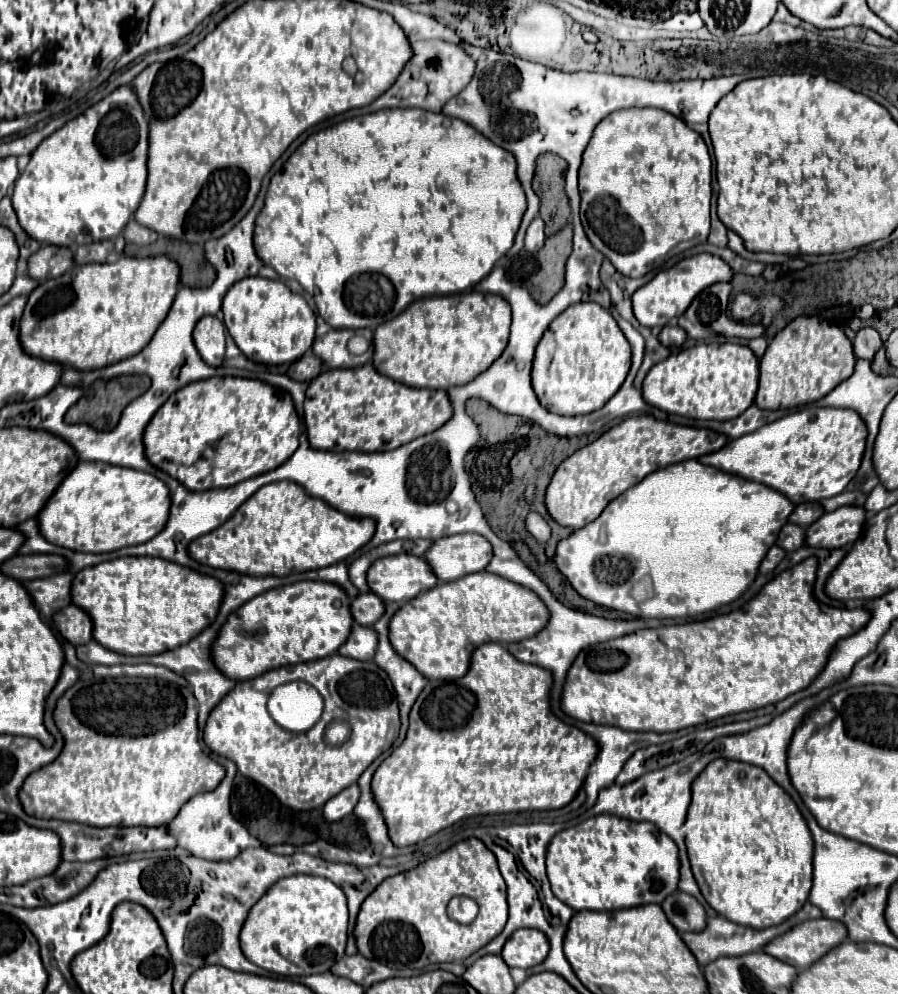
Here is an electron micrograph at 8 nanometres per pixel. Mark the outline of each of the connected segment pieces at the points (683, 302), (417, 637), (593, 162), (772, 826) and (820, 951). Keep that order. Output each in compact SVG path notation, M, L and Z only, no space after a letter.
M697 254L691 258L683 258L673 268L659 272L651 282L641 286L633 294L635 318L639 320L641 326L647 326L647 328L661 326L663 328L671 318L679 318L689 308L689 302L697 298L695 294L699 294L699 290L705 290L705 286L713 286L713 282L731 282L733 274L735 274L733 268L725 260L713 254Z
M483 570L453 582L437 584L433 590L413 598L413 602L409 600L407 604L403 604L389 624L389 638L397 654L409 660L425 678L453 680L469 672L469 658L477 646L485 642L511 644L525 638L533 638L535 634L541 632L543 626L547 626L549 618L551 618L549 608L545 606L545 602L541 602L537 594L533 594L533 590L529 592L521 584L515 584L507 578L501 578L497 574Z
M627 108L627 110L619 110L609 114L607 118L603 118L595 132L593 138L583 154L583 164L579 168L579 190L581 190L581 206L583 206L583 214L587 216L587 236L591 238L593 246L605 254L607 258L607 250L611 248L615 252L615 256L609 256L609 260L613 262L613 266L629 276L629 278L641 278L645 276L649 270L653 270L655 266L663 264L663 260L685 252L687 248L693 248L701 242L707 240L707 234L710 232L710 201L711 201L711 156L709 148L705 144L705 140L701 138L701 134L697 134L695 130L691 130L685 122L681 122L681 118L675 118L669 112L657 110L657 108Z
M725 758L713 760L699 774L699 778L693 782L691 790L693 790L693 800L691 800L691 806L689 806L689 812L687 812L687 822L685 822L685 832L687 832L685 844L687 844L687 852L689 852L689 862L691 862L693 876L695 876L697 884L699 884L699 888L701 888L701 894L709 902L709 906L713 910L717 910L721 916L725 916L727 920L741 922L741 926L753 926L753 928L775 926L777 922L783 922L785 918L797 914L797 910L801 910L801 906L807 902L809 890L811 890L813 836L811 836L811 830L809 830L805 818L801 816L797 804L789 798L789 794L785 794L785 790L781 790L781 786L777 782L773 782L769 778L769 774L765 774L765 770L761 770L761 766L753 766L753 764L737 762L737 760L725 760Z
M829 918L807 920L787 934L779 936L775 942L765 946L765 952L779 958L781 962L791 962L797 970L807 970L835 946L849 938L845 924Z

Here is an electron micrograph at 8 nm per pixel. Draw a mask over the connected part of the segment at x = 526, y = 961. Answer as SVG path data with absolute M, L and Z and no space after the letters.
M521 928L509 936L503 946L503 960L513 968L531 968L541 964L549 954L549 940L535 928Z

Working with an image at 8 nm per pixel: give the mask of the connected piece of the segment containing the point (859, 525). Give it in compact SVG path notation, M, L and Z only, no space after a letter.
M843 506L823 514L807 528L807 546L849 548L861 536L867 520L863 506Z

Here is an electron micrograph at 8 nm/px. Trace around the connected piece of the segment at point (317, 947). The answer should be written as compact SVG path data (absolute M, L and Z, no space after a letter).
M297 874L275 882L251 908L239 940L253 964L281 976L307 976L327 972L345 956L347 926L349 910L343 890L327 878Z

